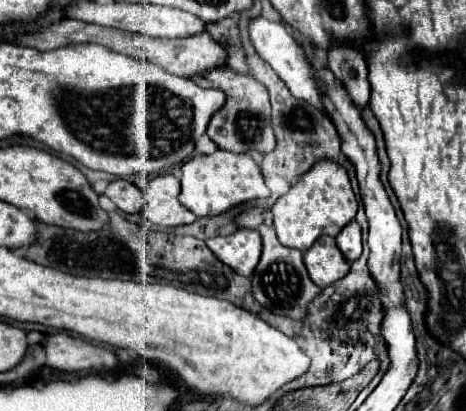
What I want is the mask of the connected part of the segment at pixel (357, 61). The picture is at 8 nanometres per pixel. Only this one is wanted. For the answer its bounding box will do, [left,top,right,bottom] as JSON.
[327,44,371,110]

